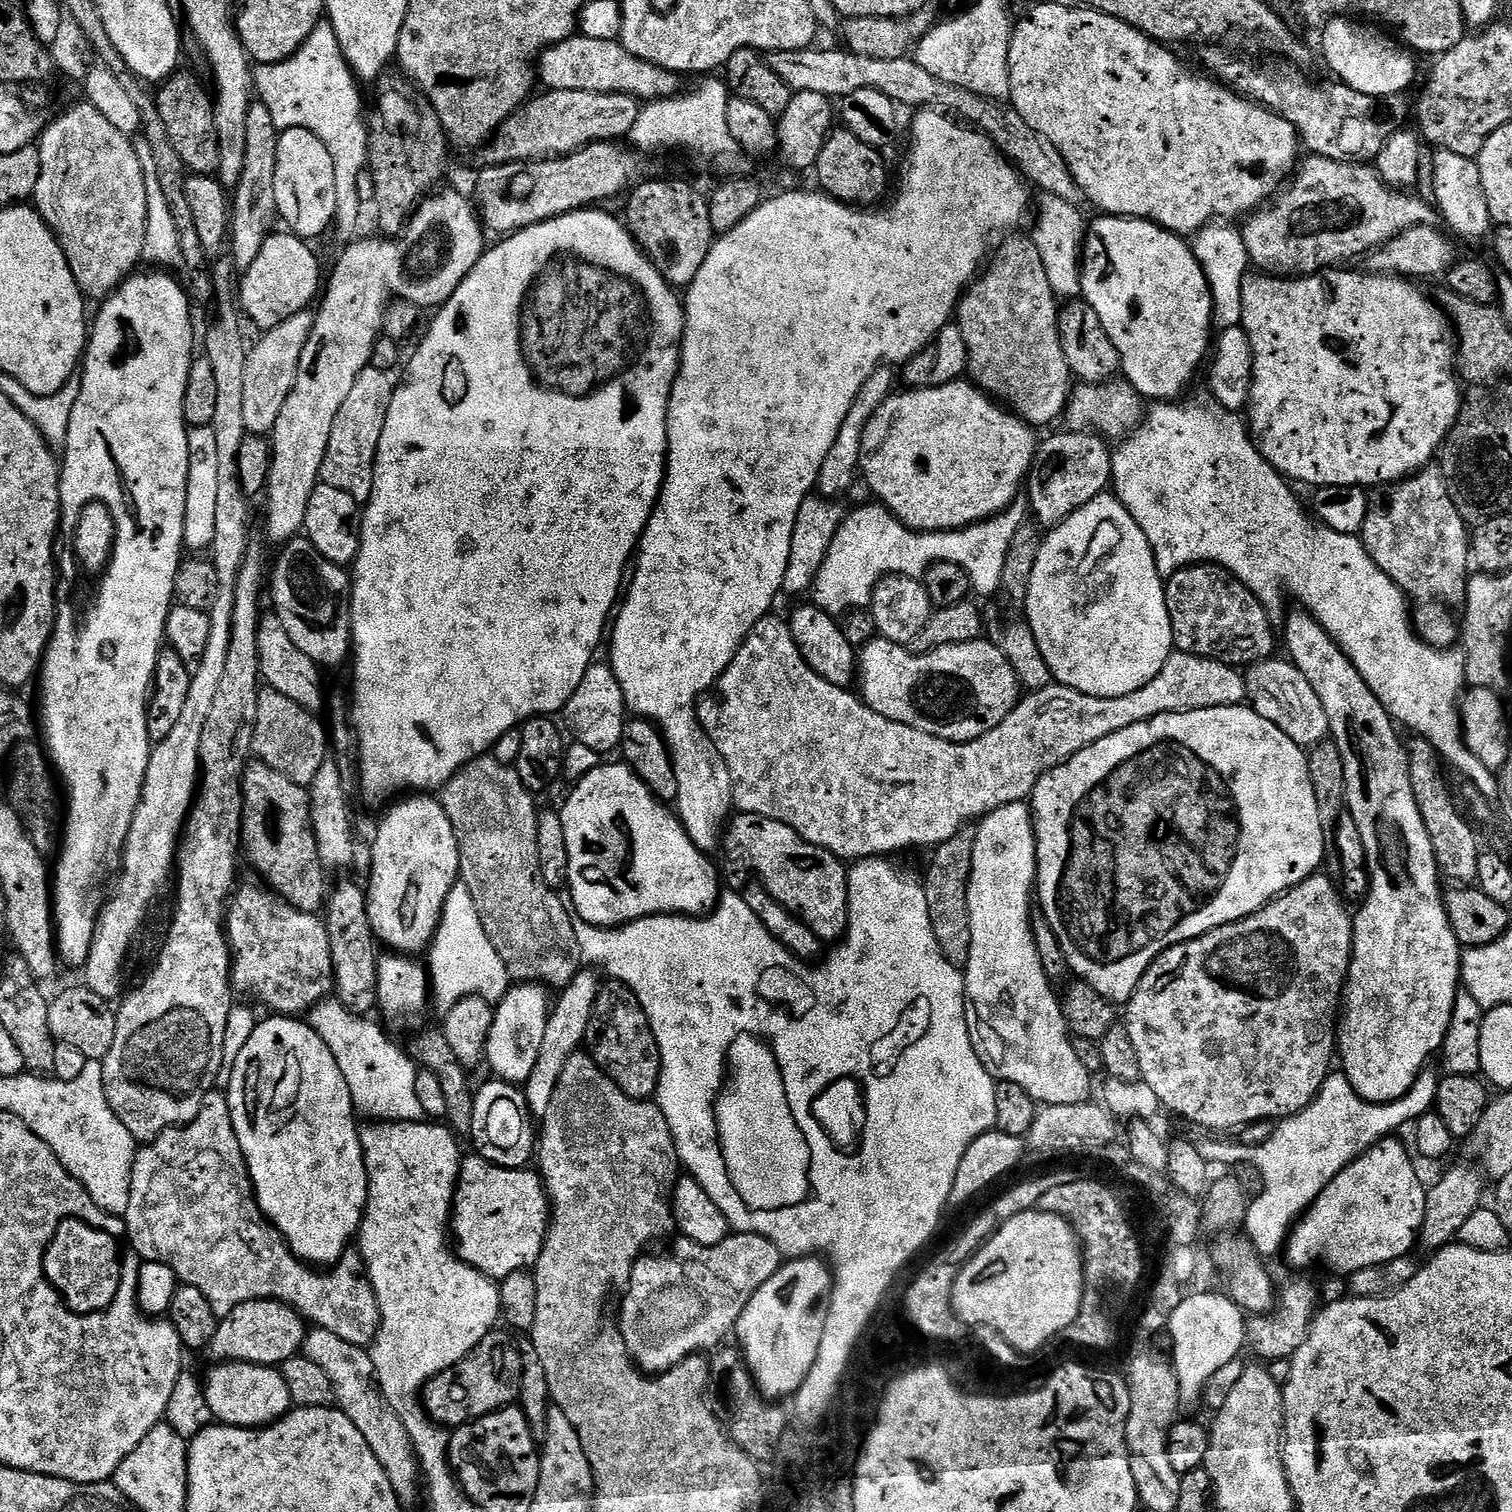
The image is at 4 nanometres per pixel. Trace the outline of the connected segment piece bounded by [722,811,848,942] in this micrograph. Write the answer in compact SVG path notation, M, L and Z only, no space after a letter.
M737 811L728 821L723 852L722 876L729 889L743 889L749 883L748 875L757 872L765 890L810 926L822 942L836 942L843 937L848 929L848 868L839 856L806 842L790 826L774 818L742 811Z

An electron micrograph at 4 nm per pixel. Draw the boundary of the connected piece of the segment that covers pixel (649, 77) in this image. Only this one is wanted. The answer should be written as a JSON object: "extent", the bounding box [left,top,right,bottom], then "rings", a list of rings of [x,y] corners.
{"extent":[538,34,679,102],"rings":[[[583,34],[550,47],[538,58],[538,78],[547,89],[583,90],[586,93],[624,93],[642,102],[668,99],[677,95],[679,75],[656,67],[630,54],[619,41],[598,40]]]}

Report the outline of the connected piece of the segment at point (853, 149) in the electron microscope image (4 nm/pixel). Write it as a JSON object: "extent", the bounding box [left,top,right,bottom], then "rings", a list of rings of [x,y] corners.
{"extent":[814,126,888,206],"rings":[[[845,126],[837,127],[826,138],[818,153],[814,175],[821,185],[817,185],[824,195],[833,196],[836,200],[843,200],[853,206],[875,205],[885,199],[884,191],[888,188],[888,168],[880,156],[883,156],[881,149],[865,144]]]}

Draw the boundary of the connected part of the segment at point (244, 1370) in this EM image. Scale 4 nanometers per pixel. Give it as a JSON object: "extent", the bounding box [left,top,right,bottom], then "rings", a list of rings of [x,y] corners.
{"extent":[202,1361,293,1428],"rings":[[[221,1361],[212,1367],[202,1385],[212,1417],[219,1423],[237,1428],[264,1427],[293,1407],[285,1379],[271,1365]]]}

